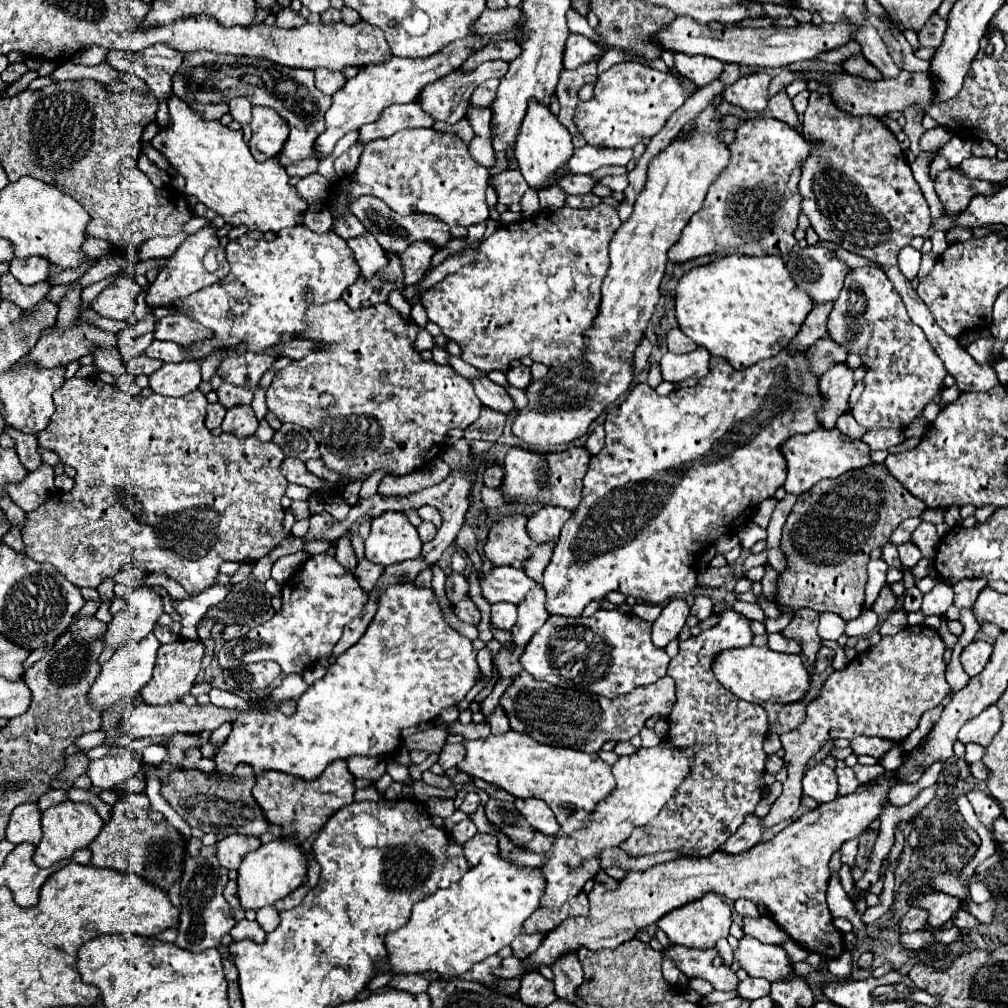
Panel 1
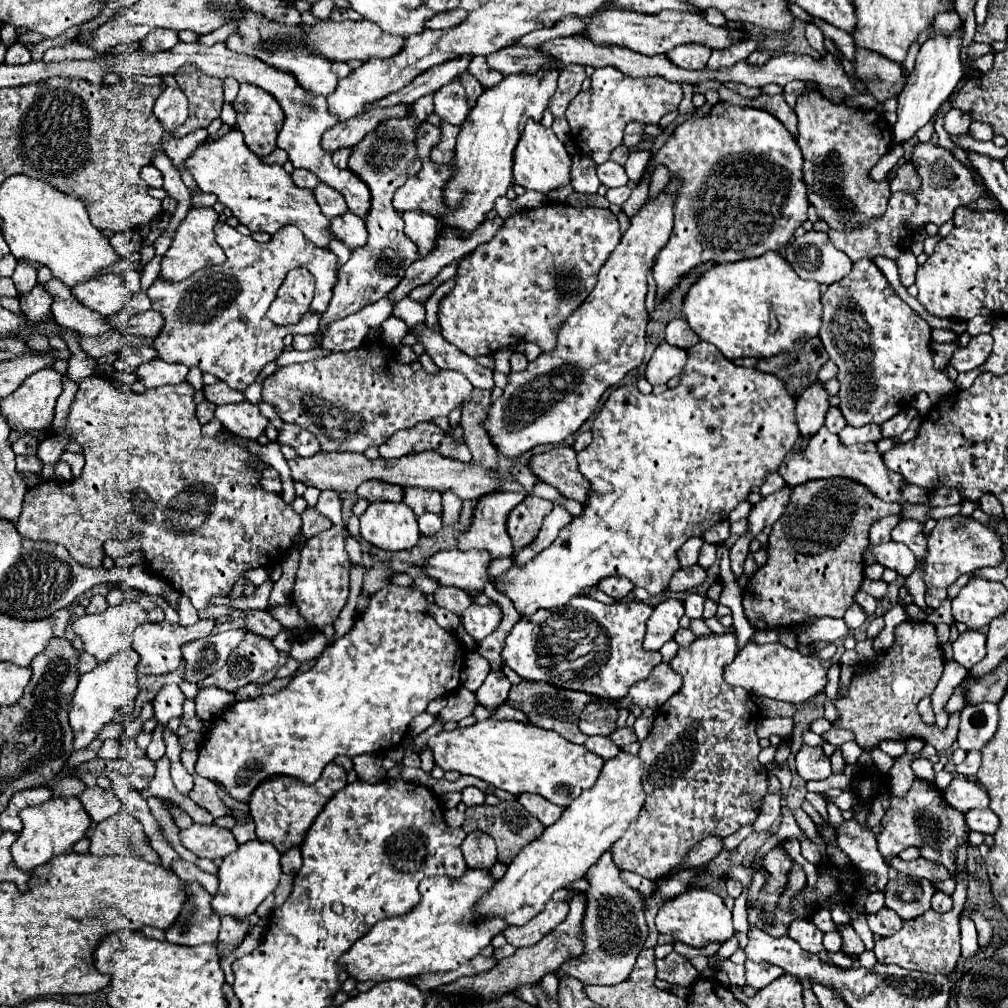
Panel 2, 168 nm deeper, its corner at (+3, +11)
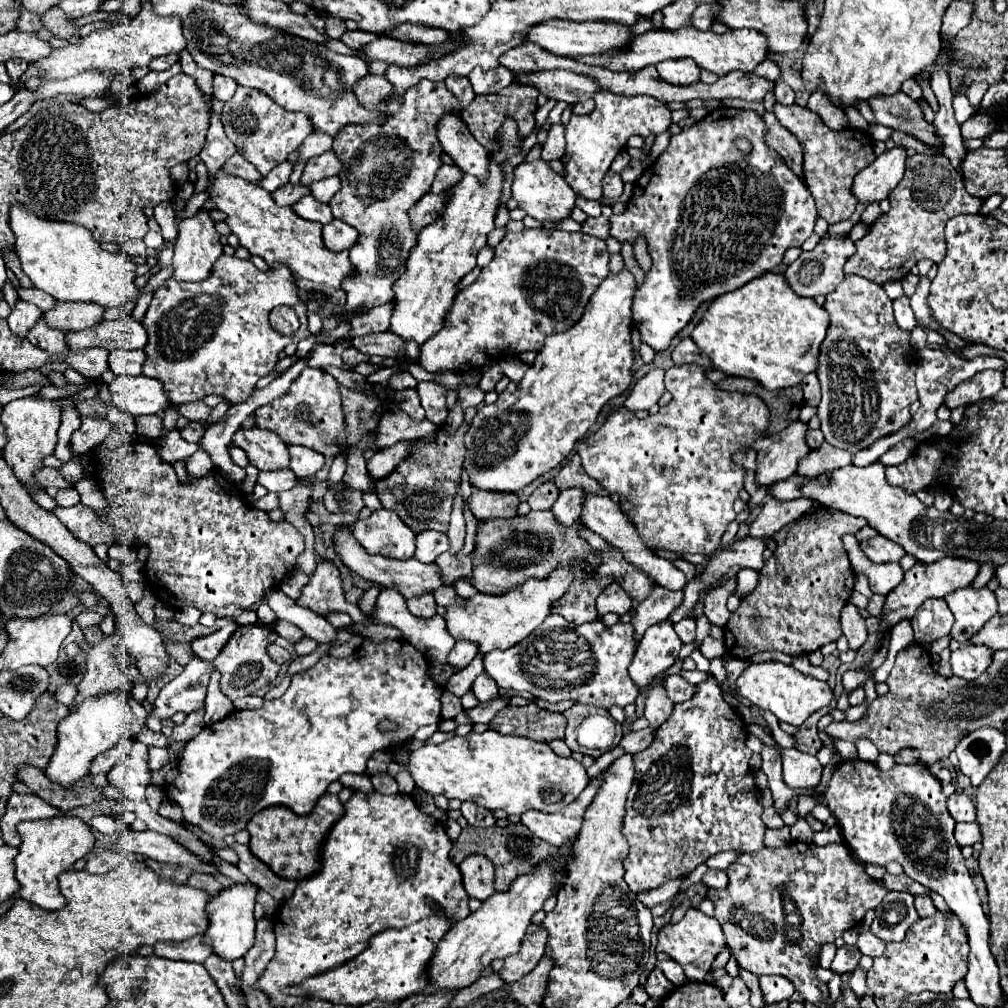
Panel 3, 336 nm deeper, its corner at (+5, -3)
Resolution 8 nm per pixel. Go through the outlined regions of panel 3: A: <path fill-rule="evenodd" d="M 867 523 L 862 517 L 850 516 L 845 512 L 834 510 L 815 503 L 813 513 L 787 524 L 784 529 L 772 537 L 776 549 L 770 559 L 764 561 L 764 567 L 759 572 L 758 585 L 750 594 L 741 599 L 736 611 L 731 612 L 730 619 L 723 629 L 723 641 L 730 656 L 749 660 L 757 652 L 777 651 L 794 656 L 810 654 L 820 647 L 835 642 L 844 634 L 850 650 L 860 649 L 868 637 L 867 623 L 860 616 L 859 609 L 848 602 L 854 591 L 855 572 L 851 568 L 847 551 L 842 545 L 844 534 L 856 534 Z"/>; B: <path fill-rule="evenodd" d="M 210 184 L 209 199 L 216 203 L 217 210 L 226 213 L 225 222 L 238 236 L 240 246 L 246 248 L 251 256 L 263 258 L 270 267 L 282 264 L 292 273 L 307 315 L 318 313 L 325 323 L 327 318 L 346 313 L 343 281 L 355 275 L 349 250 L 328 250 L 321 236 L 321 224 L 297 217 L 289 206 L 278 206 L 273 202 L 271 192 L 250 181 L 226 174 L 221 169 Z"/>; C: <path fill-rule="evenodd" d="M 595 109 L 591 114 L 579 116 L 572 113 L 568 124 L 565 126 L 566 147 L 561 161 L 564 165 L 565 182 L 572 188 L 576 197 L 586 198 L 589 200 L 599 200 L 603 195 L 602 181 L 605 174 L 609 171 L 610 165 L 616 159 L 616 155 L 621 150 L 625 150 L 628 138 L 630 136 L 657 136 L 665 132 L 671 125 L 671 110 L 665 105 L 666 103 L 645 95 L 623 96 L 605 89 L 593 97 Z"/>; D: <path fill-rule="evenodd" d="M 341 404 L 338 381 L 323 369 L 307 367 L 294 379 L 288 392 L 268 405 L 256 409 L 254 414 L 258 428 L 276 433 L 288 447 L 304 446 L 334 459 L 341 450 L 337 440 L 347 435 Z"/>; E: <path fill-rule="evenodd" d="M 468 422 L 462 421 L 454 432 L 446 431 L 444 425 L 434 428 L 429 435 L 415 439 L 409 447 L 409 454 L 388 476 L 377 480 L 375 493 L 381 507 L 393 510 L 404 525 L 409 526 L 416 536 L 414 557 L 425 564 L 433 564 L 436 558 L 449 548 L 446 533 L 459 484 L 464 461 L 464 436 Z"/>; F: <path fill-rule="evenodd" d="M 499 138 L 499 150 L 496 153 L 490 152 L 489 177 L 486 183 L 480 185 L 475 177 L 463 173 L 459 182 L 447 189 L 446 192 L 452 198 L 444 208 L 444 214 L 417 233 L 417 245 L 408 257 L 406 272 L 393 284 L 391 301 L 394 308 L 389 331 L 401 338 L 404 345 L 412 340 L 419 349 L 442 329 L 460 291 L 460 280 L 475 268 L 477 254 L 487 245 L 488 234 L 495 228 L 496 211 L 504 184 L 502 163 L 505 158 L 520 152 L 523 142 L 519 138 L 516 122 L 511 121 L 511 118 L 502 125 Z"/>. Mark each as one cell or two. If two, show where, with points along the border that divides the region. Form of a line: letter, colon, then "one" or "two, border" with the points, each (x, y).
A: two, border (848, 602), (840, 611), (839, 621), (842, 632)
B: one
C: one
D: one
E: two, border (444, 533), (433, 529), (424, 529), (418, 534)
F: one

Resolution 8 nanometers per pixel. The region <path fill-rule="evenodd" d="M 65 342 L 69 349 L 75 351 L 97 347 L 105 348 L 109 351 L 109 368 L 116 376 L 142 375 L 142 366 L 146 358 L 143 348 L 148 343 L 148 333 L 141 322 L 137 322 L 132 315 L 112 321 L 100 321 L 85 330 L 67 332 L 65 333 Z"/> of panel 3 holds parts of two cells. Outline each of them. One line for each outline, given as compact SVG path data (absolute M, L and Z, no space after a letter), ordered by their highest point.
M132 315L112 321L100 321L85 330L65 333L69 349L82 351L89 348L116 348L128 350L143 349L148 343L148 333Z
M116 348L108 353L108 365L116 376L140 376L146 358L144 349Z

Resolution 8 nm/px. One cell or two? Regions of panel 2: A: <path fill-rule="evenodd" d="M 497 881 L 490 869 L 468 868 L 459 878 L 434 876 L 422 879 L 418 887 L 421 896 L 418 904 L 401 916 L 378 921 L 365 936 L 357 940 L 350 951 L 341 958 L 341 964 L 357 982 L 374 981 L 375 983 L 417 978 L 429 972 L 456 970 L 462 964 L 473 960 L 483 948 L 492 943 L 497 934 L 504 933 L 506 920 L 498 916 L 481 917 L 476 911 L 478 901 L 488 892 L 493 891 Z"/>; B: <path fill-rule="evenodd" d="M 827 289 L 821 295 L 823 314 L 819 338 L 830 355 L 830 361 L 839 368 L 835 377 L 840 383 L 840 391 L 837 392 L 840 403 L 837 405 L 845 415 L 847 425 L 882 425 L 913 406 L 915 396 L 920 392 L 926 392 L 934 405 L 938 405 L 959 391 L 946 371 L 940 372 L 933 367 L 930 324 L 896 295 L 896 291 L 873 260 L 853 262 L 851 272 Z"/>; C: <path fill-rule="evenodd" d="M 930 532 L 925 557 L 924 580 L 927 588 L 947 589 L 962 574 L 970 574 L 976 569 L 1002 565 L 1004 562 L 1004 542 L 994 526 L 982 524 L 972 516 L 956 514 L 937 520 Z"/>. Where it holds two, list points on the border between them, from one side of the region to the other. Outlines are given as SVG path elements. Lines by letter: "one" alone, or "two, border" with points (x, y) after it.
A: one
B: one
C: one

